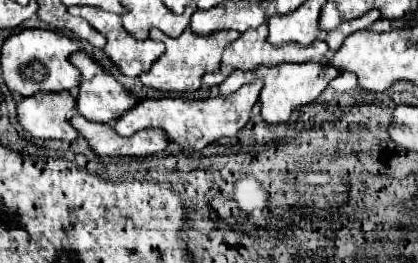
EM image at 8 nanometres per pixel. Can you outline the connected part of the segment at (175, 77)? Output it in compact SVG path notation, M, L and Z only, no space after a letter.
M151 28L149 38L151 40L163 40L163 42L167 42L169 48L159 60L153 62L149 72L139 74L139 80L143 82L143 86L163 90L163 92L193 92L193 90L199 90L201 76L205 72L217 72L225 46L229 42L233 42L237 36L239 34L235 30L221 30L221 32L213 32L209 36L197 36L191 30L185 30L177 40L173 40L173 38L165 36L161 30Z

